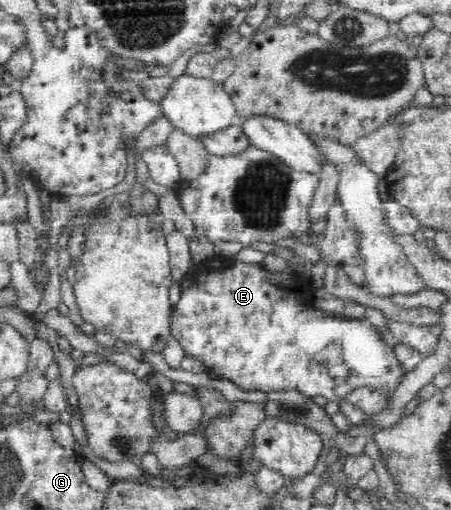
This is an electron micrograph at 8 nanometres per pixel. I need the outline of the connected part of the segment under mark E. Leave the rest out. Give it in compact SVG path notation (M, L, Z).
M222 256L209 257L193 266L191 276L185 286L183 286L181 297L175 305L175 313L171 315L170 333L181 343L187 355L198 359L202 369L233 382L244 391L273 392L283 391L283 389L295 389L309 397L322 395L329 401L345 398L349 393L361 387L373 387L374 389L393 392L401 383L406 372L401 367L401 363L397 361L397 357L395 357L391 341L385 343L385 339L381 337L377 326L365 319L337 319L317 309L313 303L313 295L315 295L313 291L316 289L317 287L313 285L310 271L296 271L293 268L291 274L284 271L273 273L263 269L260 264L239 263Z

